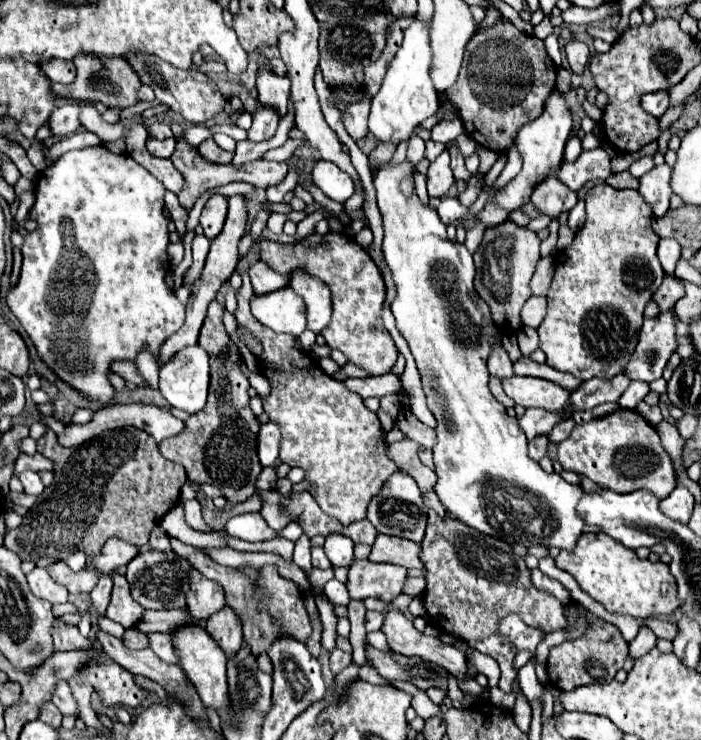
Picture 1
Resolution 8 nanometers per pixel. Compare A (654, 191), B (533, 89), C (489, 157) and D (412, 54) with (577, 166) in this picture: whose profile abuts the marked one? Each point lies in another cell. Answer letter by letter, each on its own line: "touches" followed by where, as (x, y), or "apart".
A: apart
B: apart
C: apart
D: apart

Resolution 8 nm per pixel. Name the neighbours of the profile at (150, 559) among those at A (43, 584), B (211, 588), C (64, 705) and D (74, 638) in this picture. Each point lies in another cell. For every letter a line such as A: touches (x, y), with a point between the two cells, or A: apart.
A: apart
B: touches (187, 588)
C: apart
D: apart

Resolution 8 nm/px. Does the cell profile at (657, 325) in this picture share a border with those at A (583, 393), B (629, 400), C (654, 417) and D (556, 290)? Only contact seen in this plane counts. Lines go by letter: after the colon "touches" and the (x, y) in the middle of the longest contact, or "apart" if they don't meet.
A: touches (626, 376)
B: touches (640, 380)
C: apart
D: touches (635, 346)

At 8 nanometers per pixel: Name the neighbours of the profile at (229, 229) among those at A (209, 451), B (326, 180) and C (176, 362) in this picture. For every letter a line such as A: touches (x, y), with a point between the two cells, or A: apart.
A: touches (203, 320)
B: apart
C: touches (177, 351)

